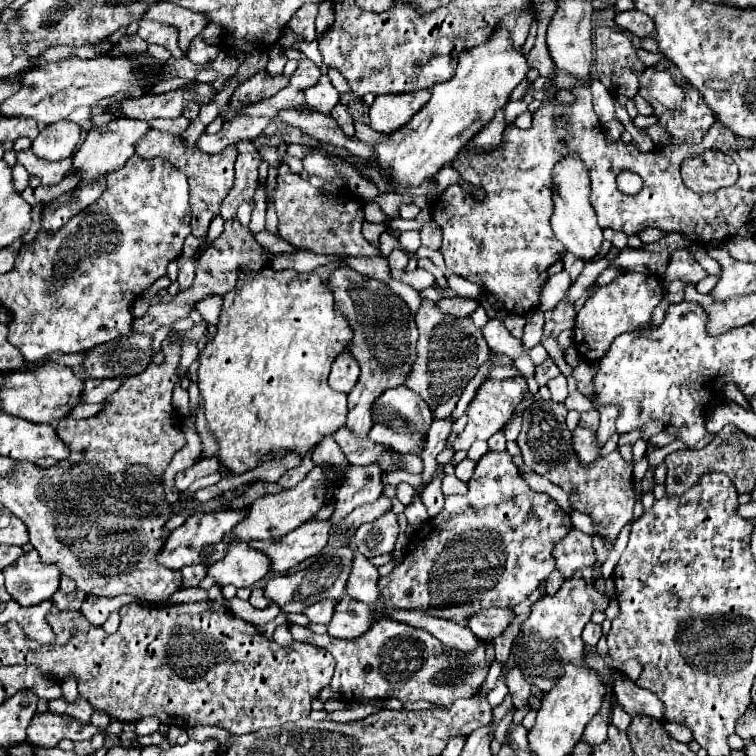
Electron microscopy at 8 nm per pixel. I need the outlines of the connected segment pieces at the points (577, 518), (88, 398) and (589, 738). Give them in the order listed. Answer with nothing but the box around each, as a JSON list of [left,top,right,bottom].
[[572,510,596,536],[82,378,122,404],[582,716,608,746]]

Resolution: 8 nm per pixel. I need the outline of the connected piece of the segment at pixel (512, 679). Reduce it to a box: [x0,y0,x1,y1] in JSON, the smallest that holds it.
[506,666,530,708]

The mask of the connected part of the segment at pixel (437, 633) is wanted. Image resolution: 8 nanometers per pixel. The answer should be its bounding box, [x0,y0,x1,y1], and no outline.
[386,608,482,652]

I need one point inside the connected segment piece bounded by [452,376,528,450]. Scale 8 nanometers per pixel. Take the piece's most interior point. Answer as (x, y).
(493, 404)

